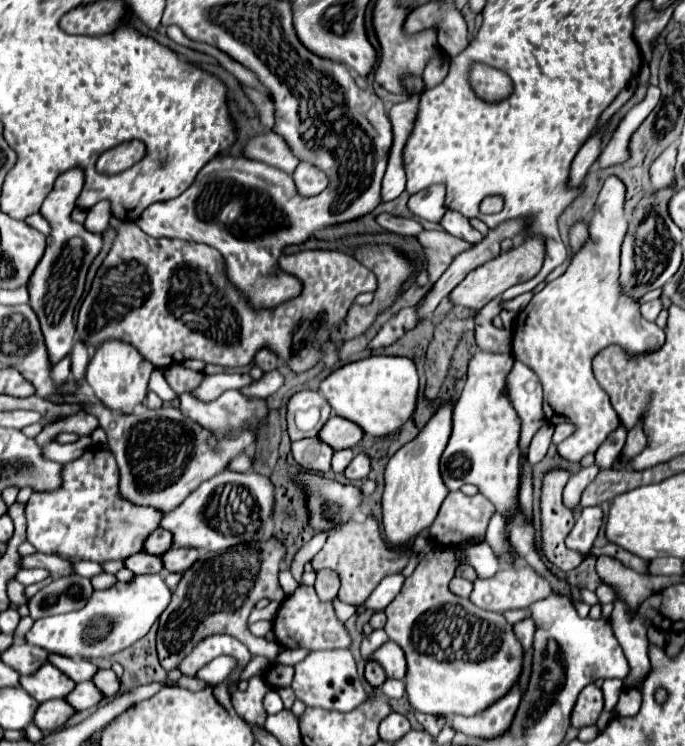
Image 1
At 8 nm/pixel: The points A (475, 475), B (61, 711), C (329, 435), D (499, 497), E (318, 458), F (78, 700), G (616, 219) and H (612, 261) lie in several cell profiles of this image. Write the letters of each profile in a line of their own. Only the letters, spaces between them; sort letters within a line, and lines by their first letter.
A D
B
C
E
F
G H

